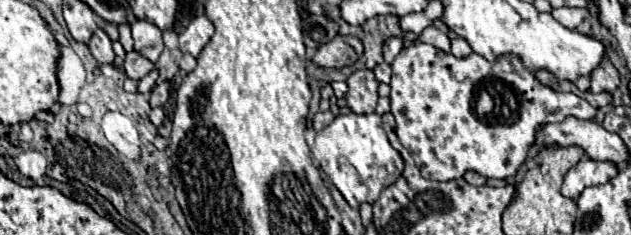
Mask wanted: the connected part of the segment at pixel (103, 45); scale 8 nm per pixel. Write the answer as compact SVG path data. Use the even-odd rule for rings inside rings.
M98 29L98 31L92 35L88 47L90 47L94 59L96 59L100 65L114 65L116 55L114 55L114 51L112 51L112 41L108 39L108 35L106 35L102 29Z

